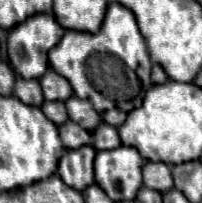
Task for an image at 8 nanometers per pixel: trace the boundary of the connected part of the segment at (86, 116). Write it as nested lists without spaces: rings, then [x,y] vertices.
[[[70,96],[70,100],[66,100],[66,108],[68,108],[70,120],[74,120],[76,124],[82,124],[82,128],[86,128],[88,132],[92,132],[102,122],[102,116],[92,108],[88,100]]]

